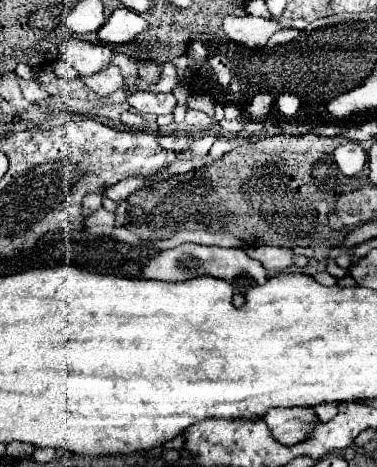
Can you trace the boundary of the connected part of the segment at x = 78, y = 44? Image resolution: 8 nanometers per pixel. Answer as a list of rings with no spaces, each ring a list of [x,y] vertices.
[[[67,39],[59,45],[61,61],[67,61],[75,67],[81,77],[99,73],[111,63],[113,51],[103,43],[89,43],[81,39]]]

